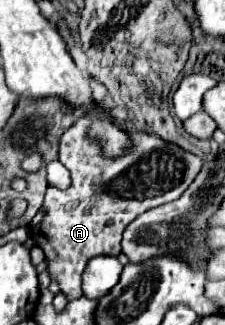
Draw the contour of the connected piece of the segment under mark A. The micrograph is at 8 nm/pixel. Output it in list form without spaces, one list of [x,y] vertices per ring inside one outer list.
[[[80,118],[62,134],[58,160],[70,170],[72,184],[66,190],[48,186],[42,204],[44,218],[40,224],[30,226],[30,236],[44,250],[44,258],[48,260],[50,280],[58,282],[60,292],[68,300],[80,298],[82,272],[90,258],[98,254],[118,256],[126,224],[150,208],[180,198],[202,168],[198,156],[160,140],[158,136],[142,134],[130,122],[122,120],[120,126],[132,134],[134,150],[116,160],[100,158],[98,144],[86,136],[88,124],[88,118]]]

